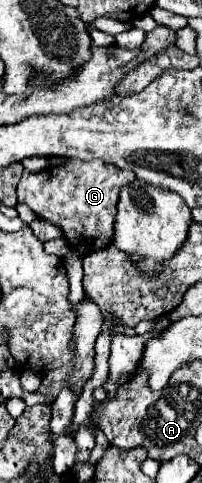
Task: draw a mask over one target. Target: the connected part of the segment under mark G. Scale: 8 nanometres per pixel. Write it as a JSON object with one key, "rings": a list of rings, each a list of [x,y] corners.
{"rings":[[[66,159],[60,167],[48,167],[40,173],[22,173],[18,183],[18,203],[28,205],[40,219],[50,221],[52,225],[64,231],[64,237],[78,255],[94,253],[102,247],[108,247],[114,237],[114,217],[116,217],[116,191],[126,183],[132,183],[136,175],[132,171],[118,169],[104,163],[102,159],[78,161]]]}

